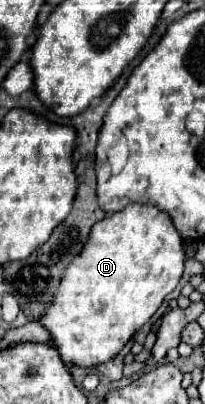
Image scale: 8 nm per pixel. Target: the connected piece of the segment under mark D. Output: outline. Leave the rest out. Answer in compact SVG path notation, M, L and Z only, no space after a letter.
M131 202L121 212L99 220L89 234L87 244L63 272L63 282L53 304L43 314L41 324L51 332L53 346L61 352L63 362L77 366L97 366L111 360L131 340L131 336L157 312L167 294L171 294L185 270L183 238L173 220L153 204Z

